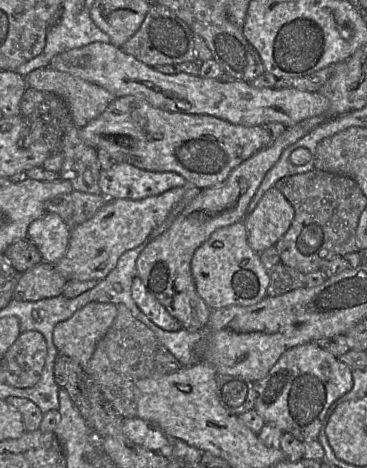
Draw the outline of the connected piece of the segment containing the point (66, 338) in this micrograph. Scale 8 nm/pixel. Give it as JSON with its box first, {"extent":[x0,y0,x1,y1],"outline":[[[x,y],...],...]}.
{"extent":[53,302,117,367],"outline":[[[90,302],[77,310],[69,319],[56,324],[53,330],[53,342],[59,354],[71,357],[85,367],[92,357],[96,344],[106,334],[116,316],[117,305]]]}

